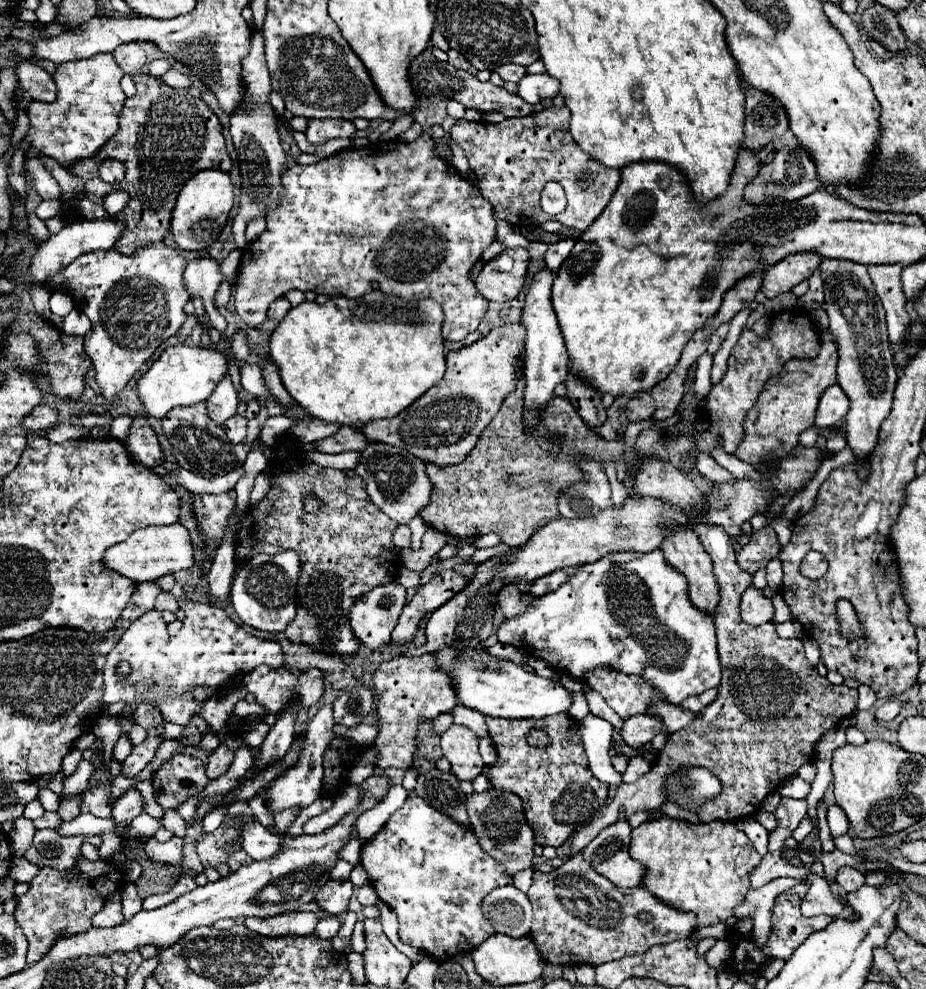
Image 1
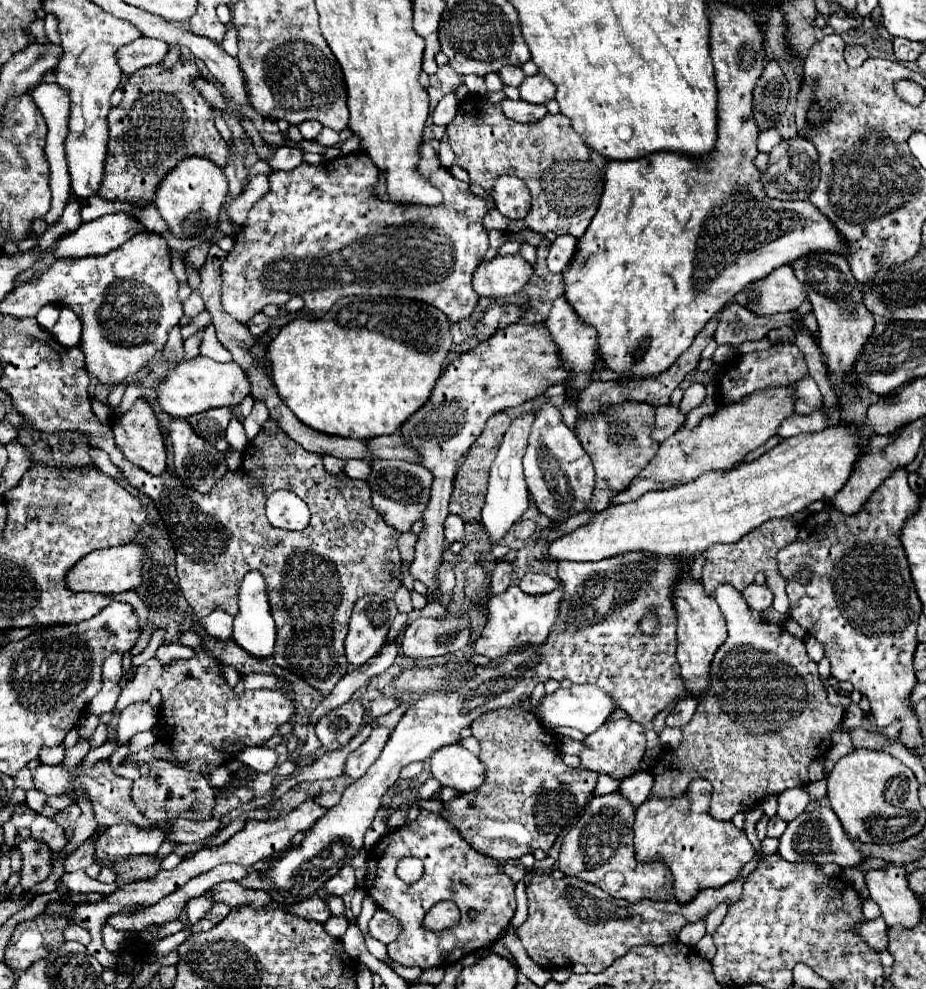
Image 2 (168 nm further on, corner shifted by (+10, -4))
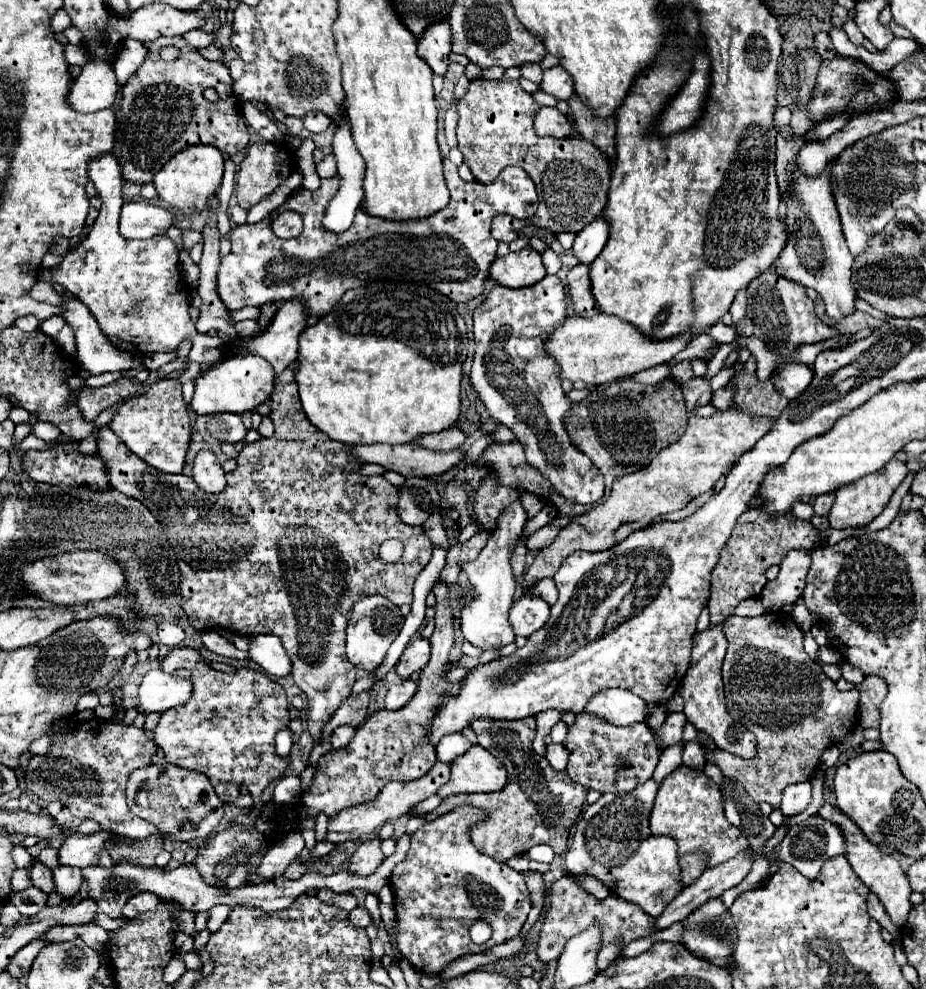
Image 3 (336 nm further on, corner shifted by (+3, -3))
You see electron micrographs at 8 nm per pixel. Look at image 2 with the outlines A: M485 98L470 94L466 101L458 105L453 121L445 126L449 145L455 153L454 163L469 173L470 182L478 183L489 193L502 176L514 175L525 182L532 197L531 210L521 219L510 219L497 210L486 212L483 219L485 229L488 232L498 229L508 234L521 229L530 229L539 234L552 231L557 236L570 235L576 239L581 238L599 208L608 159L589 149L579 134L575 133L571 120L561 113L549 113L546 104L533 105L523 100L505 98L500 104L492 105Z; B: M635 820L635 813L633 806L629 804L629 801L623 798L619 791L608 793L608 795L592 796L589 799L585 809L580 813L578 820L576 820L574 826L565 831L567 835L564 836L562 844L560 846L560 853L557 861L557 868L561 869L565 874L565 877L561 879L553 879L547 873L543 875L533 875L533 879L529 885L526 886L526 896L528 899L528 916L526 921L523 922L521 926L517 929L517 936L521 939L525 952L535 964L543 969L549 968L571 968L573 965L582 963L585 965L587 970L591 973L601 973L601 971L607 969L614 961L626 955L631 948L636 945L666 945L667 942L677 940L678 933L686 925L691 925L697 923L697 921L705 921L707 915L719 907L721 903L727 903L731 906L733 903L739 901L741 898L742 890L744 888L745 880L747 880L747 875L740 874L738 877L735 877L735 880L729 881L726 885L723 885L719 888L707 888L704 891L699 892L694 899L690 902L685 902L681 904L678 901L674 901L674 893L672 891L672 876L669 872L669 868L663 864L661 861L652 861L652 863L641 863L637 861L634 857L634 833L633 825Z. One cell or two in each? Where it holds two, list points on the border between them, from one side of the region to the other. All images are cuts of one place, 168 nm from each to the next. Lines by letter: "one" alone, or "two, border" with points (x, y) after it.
A: two, border (500, 104), (501, 110), (509, 118), (519, 122), (537, 120), (547, 111)
B: two, border (565, 875), (578, 876), (596, 884), (610, 896), (624, 900), (673, 900)

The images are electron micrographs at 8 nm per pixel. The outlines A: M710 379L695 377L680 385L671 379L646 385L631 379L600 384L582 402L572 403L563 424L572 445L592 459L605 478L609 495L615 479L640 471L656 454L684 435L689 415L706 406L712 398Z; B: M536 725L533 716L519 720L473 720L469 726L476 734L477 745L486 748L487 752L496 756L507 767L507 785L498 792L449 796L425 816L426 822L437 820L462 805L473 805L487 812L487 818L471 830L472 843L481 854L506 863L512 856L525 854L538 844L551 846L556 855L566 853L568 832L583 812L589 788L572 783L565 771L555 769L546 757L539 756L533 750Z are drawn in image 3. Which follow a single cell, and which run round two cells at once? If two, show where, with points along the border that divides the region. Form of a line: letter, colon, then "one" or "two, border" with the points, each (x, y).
A: two, border (681, 385), (680, 392), (684, 398), (684, 409), (689, 414)
B: one

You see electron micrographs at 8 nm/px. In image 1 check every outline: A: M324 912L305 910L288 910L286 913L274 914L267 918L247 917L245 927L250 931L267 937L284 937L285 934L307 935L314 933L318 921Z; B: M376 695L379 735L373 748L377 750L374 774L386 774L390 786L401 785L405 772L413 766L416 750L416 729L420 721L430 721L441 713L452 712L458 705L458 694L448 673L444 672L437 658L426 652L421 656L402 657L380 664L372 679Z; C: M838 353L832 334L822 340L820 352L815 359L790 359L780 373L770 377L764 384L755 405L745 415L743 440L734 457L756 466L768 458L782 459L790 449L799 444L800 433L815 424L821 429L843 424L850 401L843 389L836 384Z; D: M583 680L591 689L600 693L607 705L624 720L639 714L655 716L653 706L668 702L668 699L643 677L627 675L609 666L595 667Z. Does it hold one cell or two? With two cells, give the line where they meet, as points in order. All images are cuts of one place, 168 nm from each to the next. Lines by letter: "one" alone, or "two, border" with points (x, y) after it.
A: one
B: one
C: two, border (835, 384), (831, 384), (818, 397), (814, 423)
D: one

